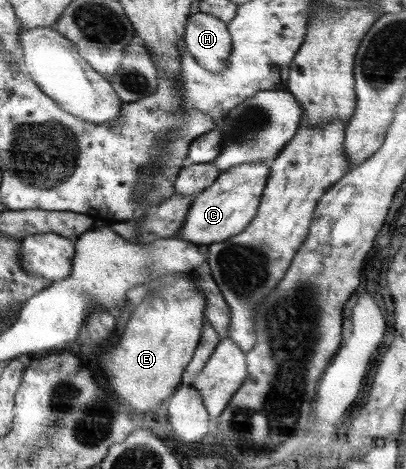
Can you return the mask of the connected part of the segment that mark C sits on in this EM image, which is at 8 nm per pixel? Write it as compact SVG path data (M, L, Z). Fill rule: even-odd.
M276 156L264 161L242 163L222 171L211 186L196 196L179 229L178 237L195 245L225 241L248 226L256 216L262 194Z

